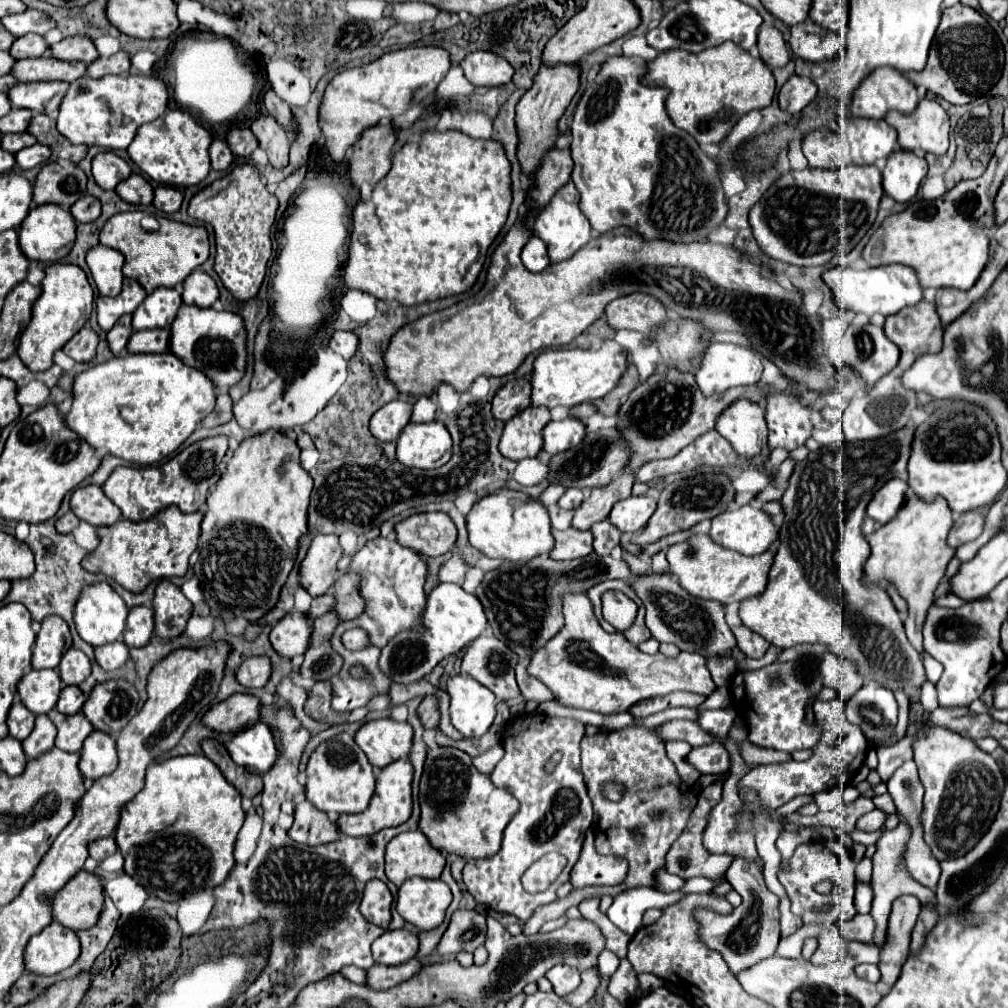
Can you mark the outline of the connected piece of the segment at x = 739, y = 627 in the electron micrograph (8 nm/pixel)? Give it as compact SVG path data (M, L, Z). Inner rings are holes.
M732 622L732 632L734 632L734 638L736 638L736 646L738 650L748 656L748 658L762 658L764 652L768 650L768 642L764 638L760 638L756 632L748 630L744 624L734 624Z

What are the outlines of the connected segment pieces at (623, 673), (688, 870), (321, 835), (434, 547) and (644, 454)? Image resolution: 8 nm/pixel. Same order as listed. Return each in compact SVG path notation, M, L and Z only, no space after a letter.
M584 592L564 596L564 628L548 640L544 648L532 654L528 672L544 682L560 704L600 714L628 712L628 708L640 700L666 696L678 690L709 696L700 710L725 708L733 701L733 694L724 695L724 686L716 688L712 682L704 656L694 652L680 652L676 658L666 658L662 654L650 656L640 652L638 646L632 646L620 632L604 632Z
M716 782L716 784L712 784L712 786L708 786L708 788L704 788L704 790L700 792L698 806L692 810L690 820L688 820L688 824L686 824L682 836L670 846L670 850L668 850L668 854L666 854L666 870L668 870L668 872L672 872L672 874L676 874L676 876L680 876L680 878L684 878L684 880L688 880L690 876L720 878L722 874L726 874L726 870L728 870L728 866L732 864L734 856L728 856L728 854L722 854L722 856L720 856L720 854L710 854L710 852L702 846L702 832L704 832L704 828L706 828L706 824L708 824L708 814L710 814L710 810L720 802L720 798L722 798L722 782Z
M306 800L296 806L294 824L288 830L288 836L294 842L306 846L318 846L318 844L334 842L338 838L338 826L324 812L320 812Z
M444 512L414 514L396 524L398 542L424 556L442 556L456 544L456 526Z
M656 370L652 378L646 384L640 384L622 404L618 416L618 428L624 434L624 438L632 444L634 456L630 460L630 466L638 466L650 460L658 458L670 458L678 454L682 448L692 444L698 436L704 432L710 432L716 428L716 420L724 408L728 408L732 402L746 398L754 404L764 406L764 396L770 392L772 386L760 388L760 386L748 386L748 388L730 388L724 394L716 396L702 396L702 392L696 386L694 374L682 374L678 370Z

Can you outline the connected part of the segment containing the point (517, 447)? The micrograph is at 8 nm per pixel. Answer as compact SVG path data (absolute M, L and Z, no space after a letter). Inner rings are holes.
M528 406L506 422L500 440L500 452L508 460L534 458L542 450L542 430L550 422L550 410L540 406Z

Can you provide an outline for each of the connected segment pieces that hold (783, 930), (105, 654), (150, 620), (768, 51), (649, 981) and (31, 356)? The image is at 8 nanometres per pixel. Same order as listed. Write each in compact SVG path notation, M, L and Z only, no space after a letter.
M780 898L780 936L786 938L802 926L802 920L790 912L790 900Z
M120 640L96 648L96 662L98 662L104 670L116 670L116 668L124 666L128 658L130 658L128 646L126 646L124 642L120 642Z
M136 606L130 610L124 628L124 642L130 648L140 648L150 642L154 634L154 612L146 606Z
M762 26L758 32L758 52L766 66L786 66L790 60L790 46L774 26Z
M642 973L638 974L639 986L638 990L651 991L662 985L664 985L664 980L658 978L652 973Z
M52 264L46 268L46 278L42 280L42 294L34 302L32 318L20 336L18 358L30 372L44 372L52 366L54 352L60 350L90 318L94 292L82 268L74 264Z

